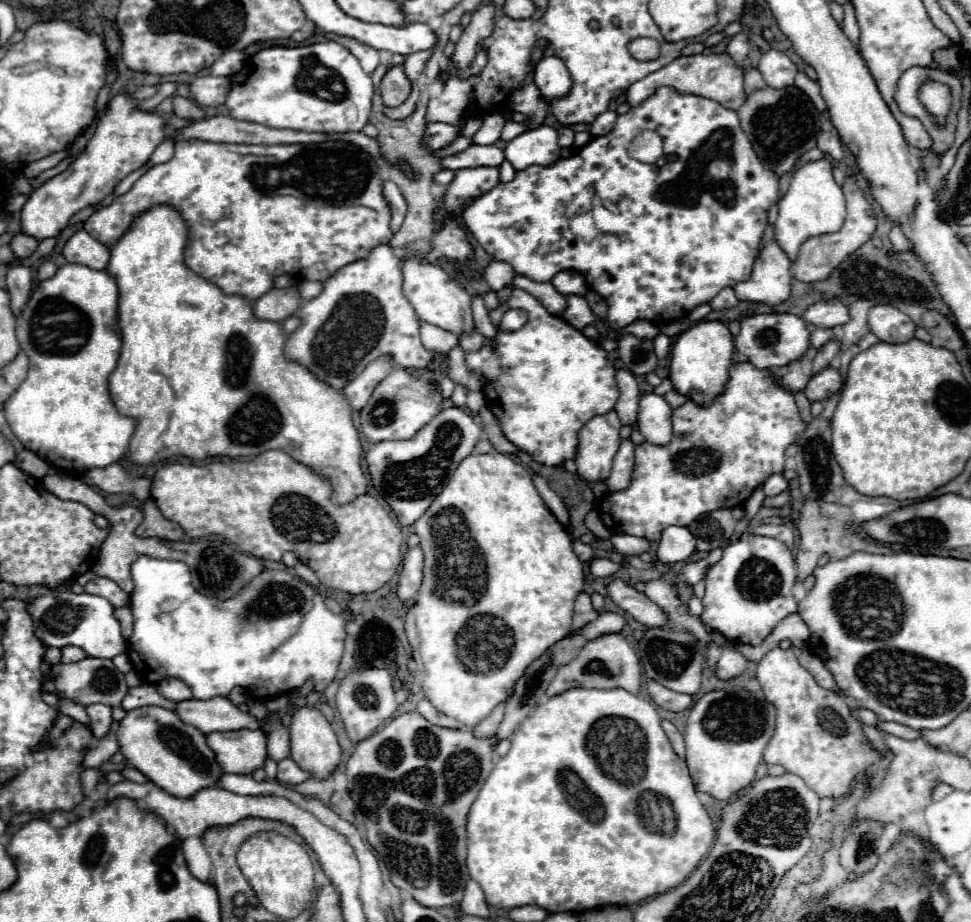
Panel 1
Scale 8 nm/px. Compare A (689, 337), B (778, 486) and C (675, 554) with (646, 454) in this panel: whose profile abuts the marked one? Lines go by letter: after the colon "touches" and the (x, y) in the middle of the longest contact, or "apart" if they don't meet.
A: touches (715, 397)
B: touches (770, 475)
C: touches (668, 527)

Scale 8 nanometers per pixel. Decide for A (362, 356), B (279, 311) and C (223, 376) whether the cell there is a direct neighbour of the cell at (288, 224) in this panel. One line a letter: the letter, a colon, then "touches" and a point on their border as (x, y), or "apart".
A: touches (356, 260)
B: touches (263, 293)
C: touches (184, 249)

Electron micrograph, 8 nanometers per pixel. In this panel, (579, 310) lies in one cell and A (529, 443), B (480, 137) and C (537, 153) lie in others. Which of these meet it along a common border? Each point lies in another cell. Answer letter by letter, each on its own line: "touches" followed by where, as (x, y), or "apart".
A: touches (571, 324)
B: apart
C: apart

